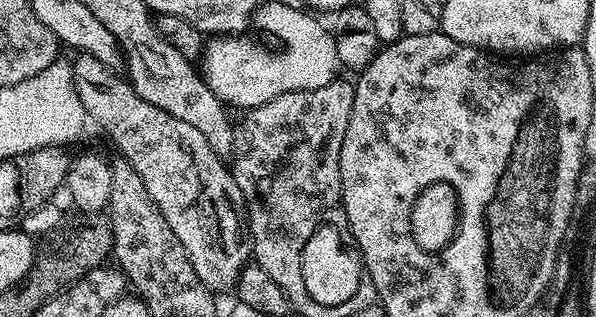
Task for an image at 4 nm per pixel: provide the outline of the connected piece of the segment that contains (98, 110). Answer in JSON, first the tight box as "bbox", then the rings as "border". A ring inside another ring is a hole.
{"bbox":[71,53,253,295],"border":[[[79,53],[76,58],[71,70],[75,76],[81,107],[85,107],[92,122],[96,121],[111,136],[112,143],[119,148],[122,160],[129,162],[133,171],[137,171],[141,183],[145,185],[145,191],[149,191],[165,223],[169,223],[173,235],[177,235],[197,279],[215,295],[220,295],[226,289],[234,290],[253,250],[241,224],[240,210],[239,213],[235,210],[235,201],[231,198],[231,193],[236,192],[232,170],[223,166],[226,165],[224,160],[215,154],[213,147],[209,147],[209,139],[205,139],[205,135],[201,135],[197,127],[181,123],[181,119],[173,119],[173,115],[161,111],[161,107],[153,107],[153,103],[145,103],[145,99],[137,95],[126,76],[119,74],[118,77],[115,74],[118,72],[112,66],[101,63],[101,59],[93,59],[93,55],[88,53]]]}

